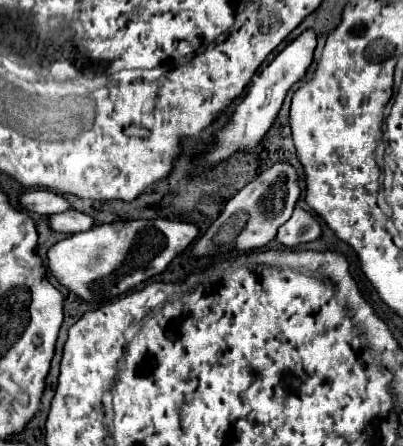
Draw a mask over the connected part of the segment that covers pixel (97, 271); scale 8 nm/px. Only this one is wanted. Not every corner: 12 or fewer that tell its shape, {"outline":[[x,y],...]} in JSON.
{"outline":[[162,218],[100,224],[48,250],[86,302],[164,272],[196,236]]}

